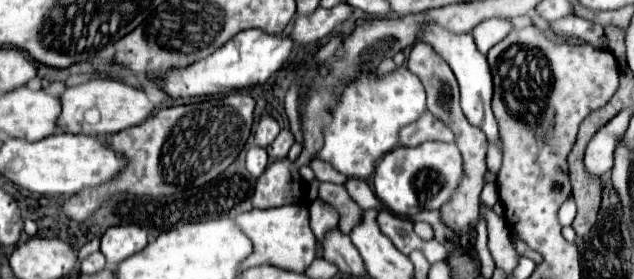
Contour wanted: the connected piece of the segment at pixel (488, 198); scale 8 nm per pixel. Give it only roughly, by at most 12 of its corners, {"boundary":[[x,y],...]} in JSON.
{"boundary":[[485,183],[480,202],[489,208],[499,201],[495,183]]}

